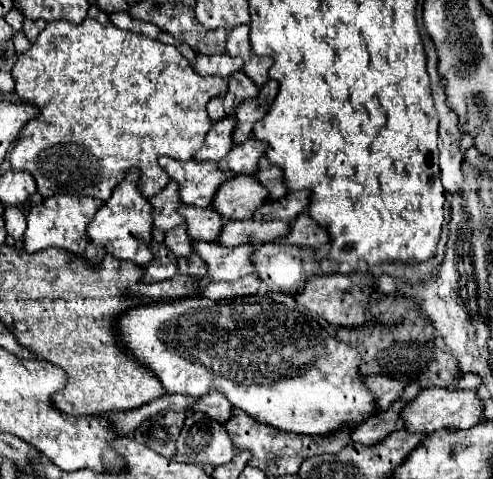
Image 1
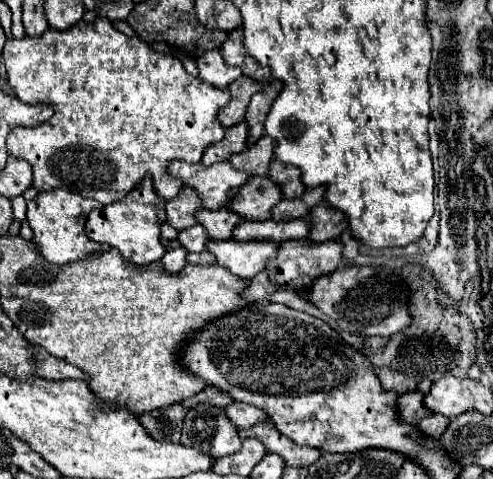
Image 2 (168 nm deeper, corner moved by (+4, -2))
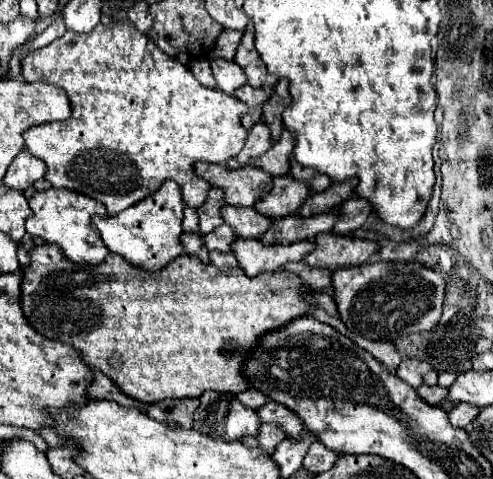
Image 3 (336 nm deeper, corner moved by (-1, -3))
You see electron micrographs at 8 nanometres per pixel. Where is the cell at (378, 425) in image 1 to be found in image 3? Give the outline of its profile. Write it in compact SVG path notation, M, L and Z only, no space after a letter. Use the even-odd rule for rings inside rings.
M422 384L420 388L416 388L416 392L428 404L436 404L436 406L442 406L446 402L446 396L448 396L448 388L442 388L442 386L426 386L426 384Z

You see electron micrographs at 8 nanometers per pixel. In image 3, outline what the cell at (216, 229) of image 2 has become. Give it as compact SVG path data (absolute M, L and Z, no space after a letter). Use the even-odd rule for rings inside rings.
M226 206L222 208L222 216L226 224L230 224L238 238L260 238L270 226L272 218L256 212L254 208L240 208L240 206Z

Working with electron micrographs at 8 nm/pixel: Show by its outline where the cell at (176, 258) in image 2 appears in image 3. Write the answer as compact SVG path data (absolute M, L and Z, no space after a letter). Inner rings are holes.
M184 232L184 234L182 234L182 244L184 244L184 250L186 250L188 254L194 254L194 256L202 258L202 252L204 252L204 264L210 262L210 258L208 258L208 248L206 248L204 238L202 238L200 232Z

